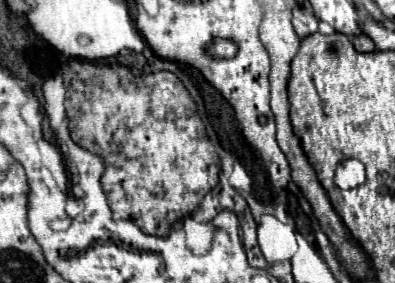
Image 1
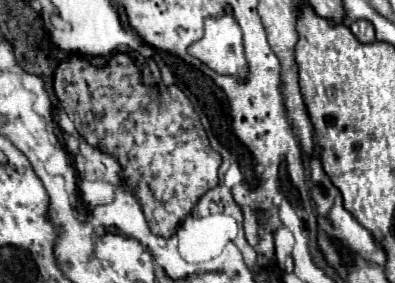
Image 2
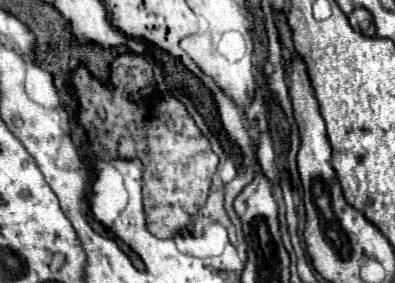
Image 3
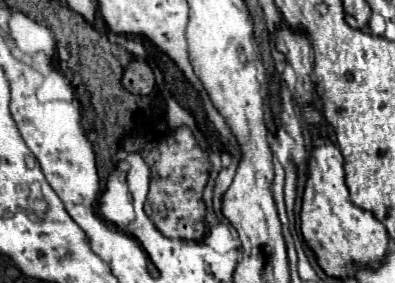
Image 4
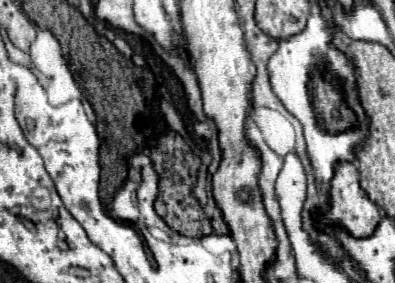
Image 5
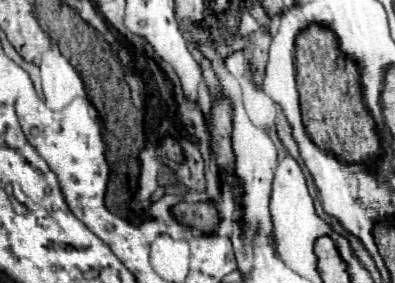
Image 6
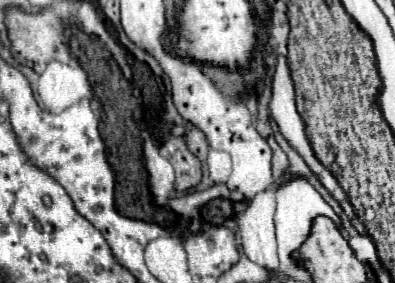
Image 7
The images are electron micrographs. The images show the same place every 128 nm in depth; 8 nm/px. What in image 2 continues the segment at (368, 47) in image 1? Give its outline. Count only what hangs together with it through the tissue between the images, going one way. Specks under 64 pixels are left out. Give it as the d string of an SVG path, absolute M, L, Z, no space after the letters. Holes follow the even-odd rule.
M356 20L356 22L352 22L352 24L350 24L350 30L352 30L352 34L358 38L358 42L370 44L370 42L376 40L376 38L374 38L374 28L372 28L372 24L368 24L366 20Z

